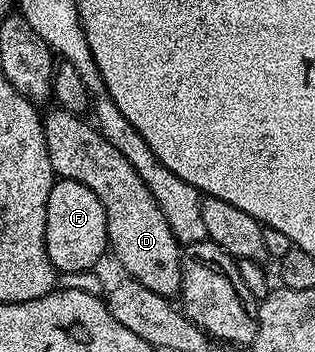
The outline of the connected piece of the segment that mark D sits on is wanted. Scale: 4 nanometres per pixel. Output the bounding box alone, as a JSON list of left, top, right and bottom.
[42,106,183,298]

